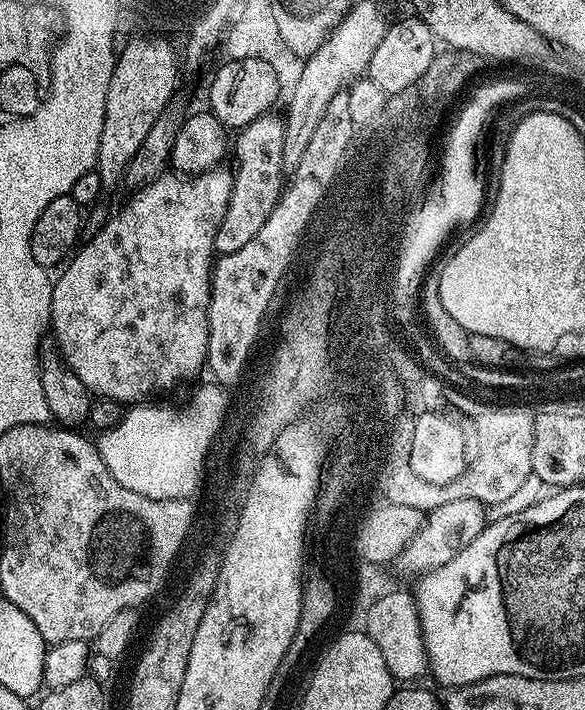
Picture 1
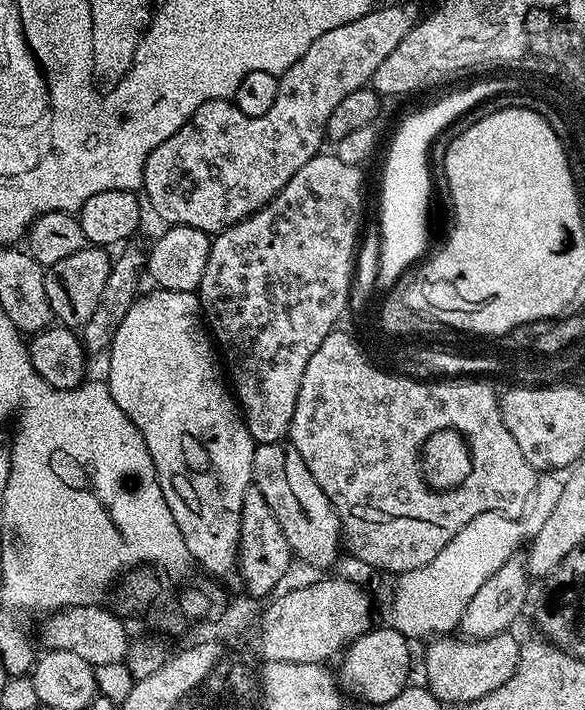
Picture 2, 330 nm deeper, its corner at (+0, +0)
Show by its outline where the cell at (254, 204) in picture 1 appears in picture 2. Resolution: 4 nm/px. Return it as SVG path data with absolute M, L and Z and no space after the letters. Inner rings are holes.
M392 4L389 8L373 7L372 11L362 18L354 18L354 22L334 26L334 30L322 34L322 38L318 38L318 42L313 42L310 50L306 50L306 54L302 54L302 58L298 58L298 62L294 62L294 66L290 66L286 71L279 73L278 98L274 102L274 106L270 106L270 110L266 110L266 114L258 114L257 116L242 114L242 110L238 110L238 106L231 99L208 100L202 106L198 106L198 110L194 110L192 117L174 134L170 134L170 138L166 138L166 142L162 142L162 146L154 146L154 150L150 150L144 167L144 186L142 189L143 195L146 197L147 207L149 204L165 220L165 225L185 224L188 227L197 227L198 230L209 234L223 232L225 228L234 226L248 216L253 216L258 210L262 210L283 190L286 182L290 182L290 178L294 178L294 174L298 174L298 170L302 170L302 166L306 166L306 162L310 162L310 158L314 158L321 151L320 143L325 143L330 114L334 114L338 102L342 102L342 98L346 98L346 94L354 94L354 90L365 87L378 70L378 66L382 66L382 62L386 62L386 58L390 58L390 54L394 54L398 42L402 42L402 38L406 38L406 34L410 34L412 27L419 24L421 19L422 11L420 12L418 5Z

